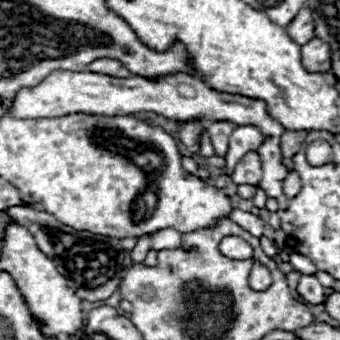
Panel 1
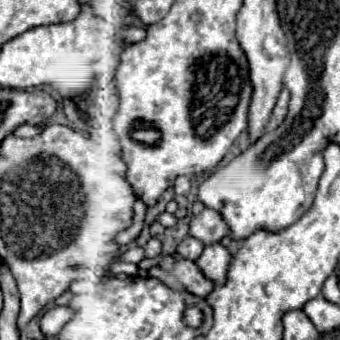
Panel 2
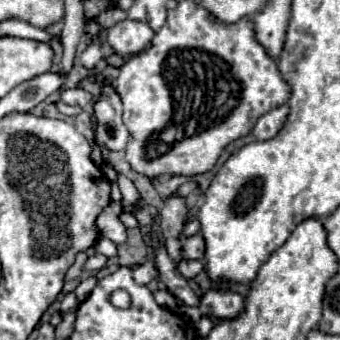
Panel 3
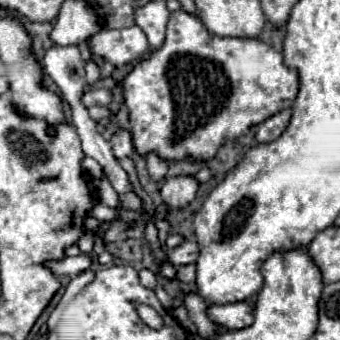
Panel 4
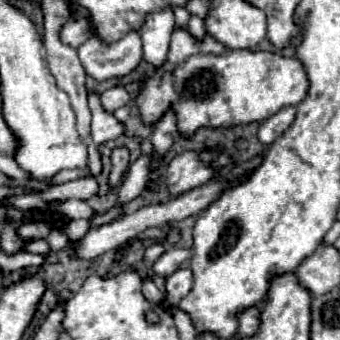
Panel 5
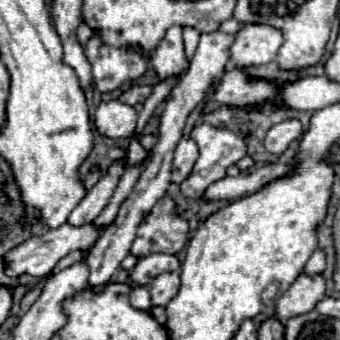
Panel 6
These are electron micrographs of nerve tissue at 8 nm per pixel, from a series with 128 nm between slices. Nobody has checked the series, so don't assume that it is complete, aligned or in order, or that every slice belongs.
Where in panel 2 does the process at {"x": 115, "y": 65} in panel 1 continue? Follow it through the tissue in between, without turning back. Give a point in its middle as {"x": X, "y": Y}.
{"x": 279, "y": 112}

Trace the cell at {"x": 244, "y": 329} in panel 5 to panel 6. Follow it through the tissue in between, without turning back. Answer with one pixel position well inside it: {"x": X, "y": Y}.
{"x": 247, "y": 339}

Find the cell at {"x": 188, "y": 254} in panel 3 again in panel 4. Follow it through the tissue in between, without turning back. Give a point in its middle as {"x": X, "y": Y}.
{"x": 188, "y": 253}

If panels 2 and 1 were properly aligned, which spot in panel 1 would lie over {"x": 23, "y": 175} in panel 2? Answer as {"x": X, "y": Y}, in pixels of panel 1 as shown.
{"x": 172, "y": 326}

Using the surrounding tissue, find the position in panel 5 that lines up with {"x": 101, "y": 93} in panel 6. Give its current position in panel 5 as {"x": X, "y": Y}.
{"x": 95, "y": 99}

